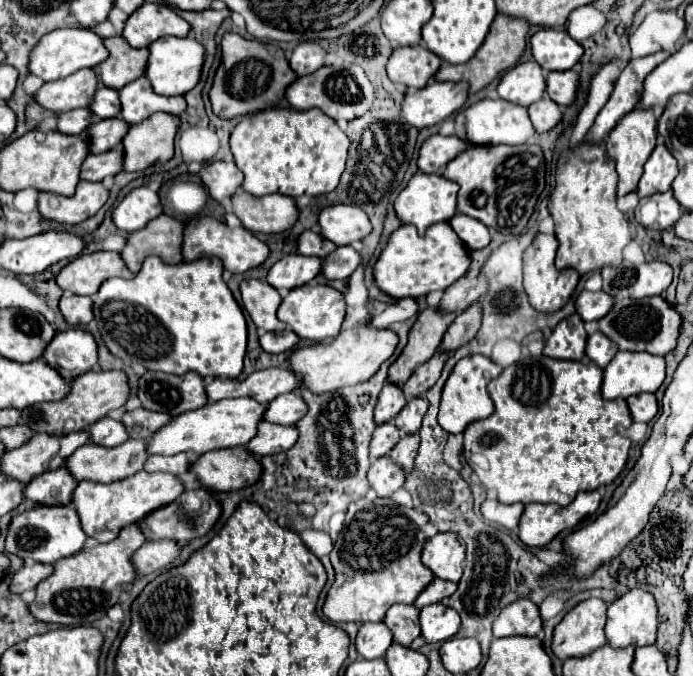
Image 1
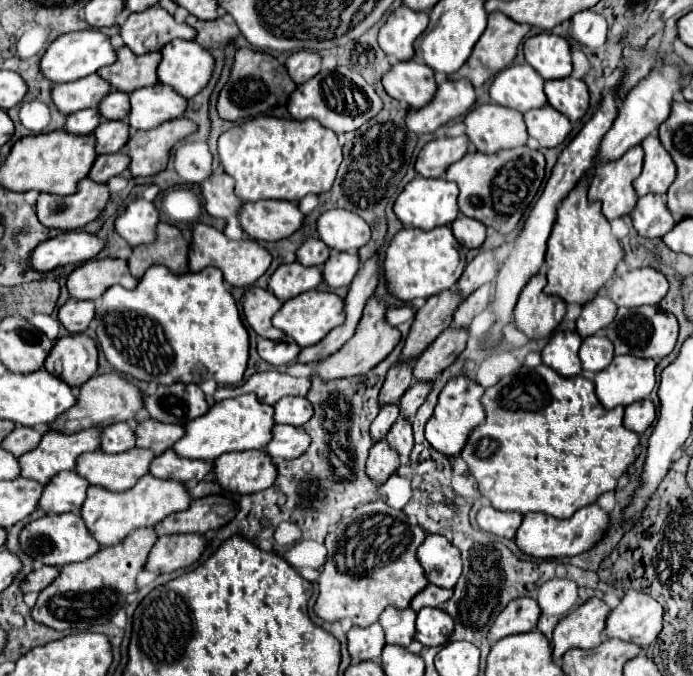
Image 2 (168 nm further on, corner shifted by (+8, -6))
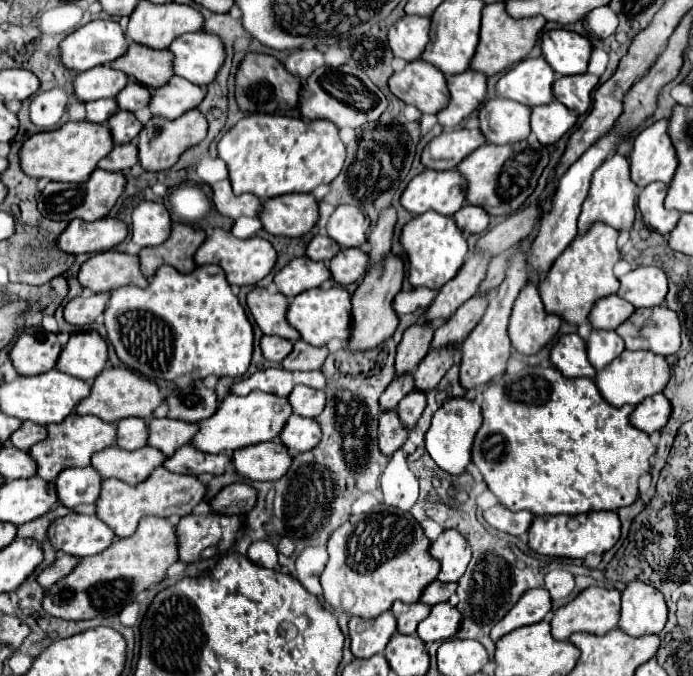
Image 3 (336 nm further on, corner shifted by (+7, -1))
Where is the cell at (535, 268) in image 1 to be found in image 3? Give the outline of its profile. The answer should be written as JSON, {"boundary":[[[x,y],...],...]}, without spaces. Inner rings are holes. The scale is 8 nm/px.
{"boundary":[[[529,281],[515,299],[509,321],[509,337],[515,351],[525,355],[537,353],[559,331],[559,325],[561,317],[543,309],[537,281]]]}

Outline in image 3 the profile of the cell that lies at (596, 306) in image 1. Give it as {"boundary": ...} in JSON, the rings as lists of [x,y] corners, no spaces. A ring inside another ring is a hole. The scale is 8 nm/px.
{"boundary":[[[607,295],[593,305],[589,313],[589,323],[593,329],[615,329],[633,313],[633,309],[635,307],[619,295]]]}

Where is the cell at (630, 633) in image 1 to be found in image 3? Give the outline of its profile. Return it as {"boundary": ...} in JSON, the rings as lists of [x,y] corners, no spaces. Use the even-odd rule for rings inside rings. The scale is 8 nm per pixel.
{"boundary":[[[633,581],[621,593],[621,617],[617,627],[631,637],[657,635],[667,623],[663,595],[647,583]]]}

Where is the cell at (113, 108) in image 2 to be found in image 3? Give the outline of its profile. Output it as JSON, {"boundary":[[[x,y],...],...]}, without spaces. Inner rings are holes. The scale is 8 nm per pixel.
{"boundary":[[[129,81],[129,83],[125,85],[125,89],[121,89],[121,93],[117,93],[115,101],[117,101],[119,109],[133,113],[133,111],[137,111],[137,109],[147,107],[147,103],[149,103],[149,93],[151,93],[151,91],[145,89],[143,85],[137,85],[137,83]]]}

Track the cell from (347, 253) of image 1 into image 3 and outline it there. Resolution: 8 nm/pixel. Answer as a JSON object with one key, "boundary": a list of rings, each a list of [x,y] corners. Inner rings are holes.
{"boundary":[[[341,247],[341,251],[329,261],[329,271],[335,283],[349,285],[367,271],[367,265],[369,265],[369,257],[365,251]]]}

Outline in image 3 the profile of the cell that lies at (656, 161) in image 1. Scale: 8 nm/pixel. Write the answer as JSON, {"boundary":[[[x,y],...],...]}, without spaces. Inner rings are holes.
{"boundary":[[[661,119],[651,127],[645,127],[635,137],[631,153],[631,181],[637,187],[645,187],[653,181],[671,183],[677,169],[675,149],[667,135],[667,121]]]}

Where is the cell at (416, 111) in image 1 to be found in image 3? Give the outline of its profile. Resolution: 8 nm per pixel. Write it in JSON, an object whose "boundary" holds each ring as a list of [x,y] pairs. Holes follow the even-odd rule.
{"boundary":[[[469,69],[459,75],[447,77],[447,87],[449,87],[451,99],[449,99],[449,105],[437,113],[437,123],[443,127],[447,125],[457,127],[485,99],[487,77],[483,73]]]}

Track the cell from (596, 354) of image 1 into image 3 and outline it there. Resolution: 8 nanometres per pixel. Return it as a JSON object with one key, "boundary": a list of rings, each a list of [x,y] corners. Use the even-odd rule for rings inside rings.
{"boundary":[[[593,329],[587,339],[587,357],[597,371],[609,365],[609,361],[613,361],[617,355],[621,355],[623,349],[625,345],[615,331],[595,331]]]}

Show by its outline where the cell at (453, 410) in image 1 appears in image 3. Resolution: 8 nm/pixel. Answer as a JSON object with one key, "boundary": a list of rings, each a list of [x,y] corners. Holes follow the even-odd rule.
{"boundary":[[[467,397],[449,399],[443,403],[443,407],[439,407],[435,411],[431,427],[425,433],[425,445],[427,445],[427,451],[433,457],[433,461],[443,471],[447,471],[451,475],[461,475],[465,471],[465,467],[471,461],[471,443],[473,443],[477,429],[481,427],[481,421],[483,421],[481,407]]]}

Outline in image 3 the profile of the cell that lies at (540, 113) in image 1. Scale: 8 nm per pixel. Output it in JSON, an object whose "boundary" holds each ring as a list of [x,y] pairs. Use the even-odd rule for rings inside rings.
{"boundary":[[[559,101],[539,105],[531,109],[531,131],[537,135],[541,145],[557,143],[577,121],[571,109],[565,109]]]}

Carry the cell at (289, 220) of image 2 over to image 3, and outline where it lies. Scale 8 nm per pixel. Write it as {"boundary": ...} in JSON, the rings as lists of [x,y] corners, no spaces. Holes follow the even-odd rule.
{"boundary":[[[311,193],[307,195],[285,195],[273,197],[263,203],[259,221],[271,235],[301,237],[317,223],[317,201]]]}

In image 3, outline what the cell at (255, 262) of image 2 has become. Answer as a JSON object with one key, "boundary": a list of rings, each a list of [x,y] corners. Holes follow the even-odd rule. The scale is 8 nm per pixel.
{"boundary":[[[213,229],[211,235],[203,241],[203,245],[195,253],[195,265],[207,265],[207,263],[217,263],[223,267],[223,271],[229,275],[231,285],[255,285],[259,283],[275,265],[277,253],[273,245],[261,237],[251,237],[251,239],[237,239],[229,231],[223,229]]]}

